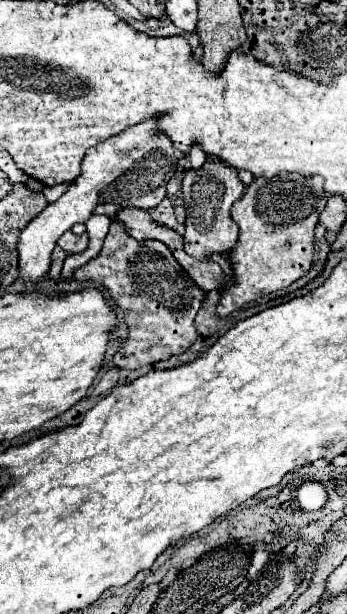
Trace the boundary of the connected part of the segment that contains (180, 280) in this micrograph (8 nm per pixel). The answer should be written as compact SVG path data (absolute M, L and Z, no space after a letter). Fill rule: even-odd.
M112 218L110 232L104 240L104 246L96 258L92 258L88 264L78 268L74 272L74 278L78 282L96 282L102 286L102 290L108 294L108 298L124 312L124 320L128 326L128 336L120 340L118 352L112 356L112 362L116 368L126 368L126 370L136 370L146 364L154 364L160 360L168 360L170 356L180 356L186 352L192 342L196 340L196 328L194 328L194 318L202 306L204 292L200 286L196 286L184 270L180 270L180 264L168 250L158 240L136 240L132 238L116 218Z

